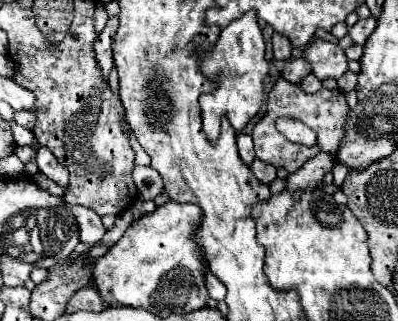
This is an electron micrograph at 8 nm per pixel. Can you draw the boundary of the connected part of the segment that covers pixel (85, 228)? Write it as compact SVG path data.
M65 204L65 210L69 216L73 216L77 220L79 226L79 238L81 242L87 244L95 244L103 238L105 228L101 224L101 218L97 216L97 212L89 210L89 208L81 208L81 206L73 206L73 204Z

